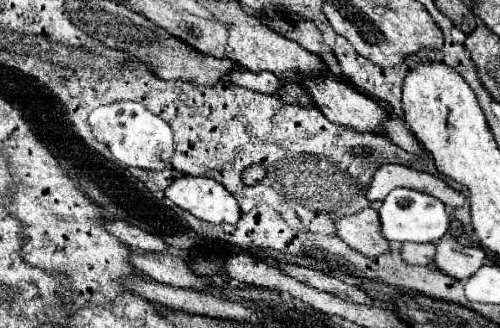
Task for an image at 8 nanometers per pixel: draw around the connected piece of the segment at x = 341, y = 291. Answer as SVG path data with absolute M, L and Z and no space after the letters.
M280 264L280 270L284 270L288 276L298 278L300 282L306 282L312 288L326 290L326 292L338 296L338 298L348 300L348 302L372 304L372 300L360 288L356 288L352 284L346 284L344 280L328 276L324 272L318 272L318 270L312 270L312 268L304 268L304 266L296 266L296 264Z

